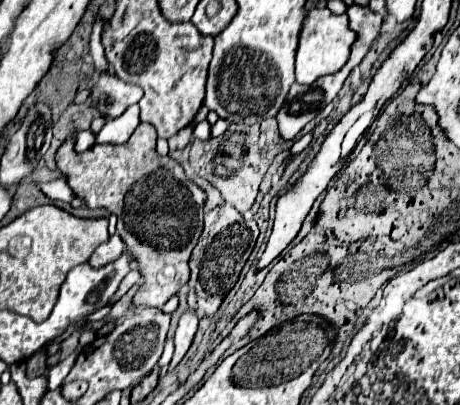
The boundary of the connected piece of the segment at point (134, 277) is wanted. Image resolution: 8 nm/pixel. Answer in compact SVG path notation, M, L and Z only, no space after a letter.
M132 263L132 269L130 269L130 273L122 279L122 285L118 287L117 292L114 296L109 300L108 305L112 305L116 303L123 295L134 285L134 283L138 283L140 281L140 273L136 271L136 263Z

